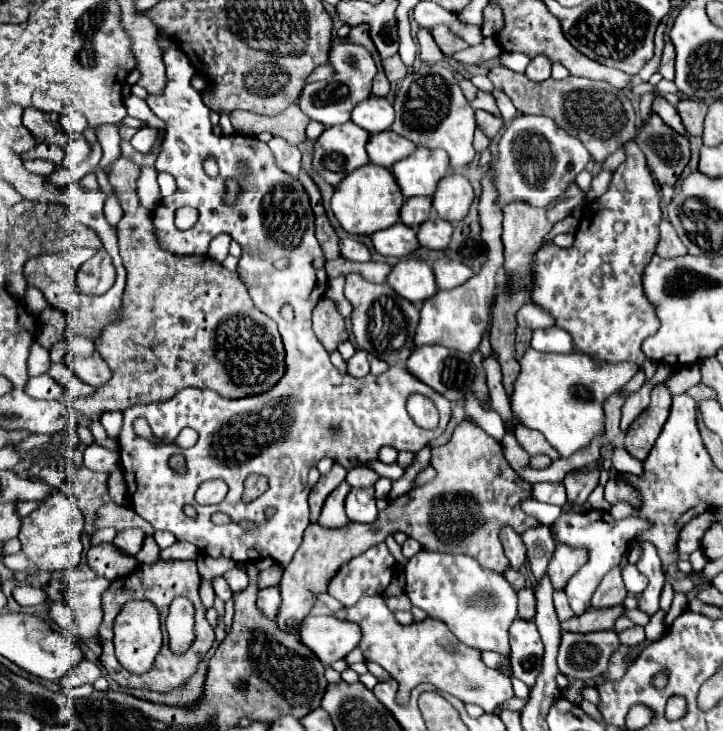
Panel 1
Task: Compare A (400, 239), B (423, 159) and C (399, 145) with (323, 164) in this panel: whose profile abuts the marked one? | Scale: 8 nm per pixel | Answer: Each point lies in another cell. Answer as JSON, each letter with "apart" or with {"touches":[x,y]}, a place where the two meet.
{"A":"apart","B":"apart","C":{"touches":[366,149]}}

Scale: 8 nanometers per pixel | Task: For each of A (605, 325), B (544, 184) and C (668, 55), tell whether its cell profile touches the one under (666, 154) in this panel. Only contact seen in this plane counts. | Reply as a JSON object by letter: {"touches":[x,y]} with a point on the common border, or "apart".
{"A":{"touches":[646,163]},"B":"apart","C":"apart"}

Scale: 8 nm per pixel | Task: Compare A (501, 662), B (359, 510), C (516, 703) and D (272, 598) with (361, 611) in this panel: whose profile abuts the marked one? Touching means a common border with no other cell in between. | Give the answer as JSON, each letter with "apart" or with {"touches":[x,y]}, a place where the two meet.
{"A":{"touches":[494,668]},"B":"apart","C":{"touches":[502,703]},"D":"apart"}

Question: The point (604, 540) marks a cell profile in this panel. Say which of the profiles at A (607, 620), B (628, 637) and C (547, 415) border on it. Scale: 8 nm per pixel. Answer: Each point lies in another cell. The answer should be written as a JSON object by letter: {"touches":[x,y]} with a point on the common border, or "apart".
{"A":{"touches":[582,613]},"B":"apart","C":"apart"}

